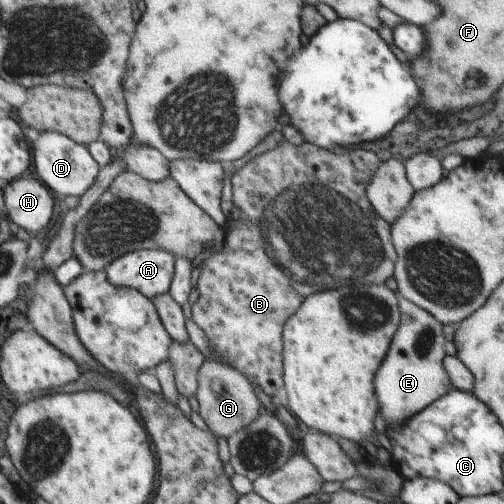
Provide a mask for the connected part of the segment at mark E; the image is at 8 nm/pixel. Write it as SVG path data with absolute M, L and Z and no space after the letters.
M402 297L399 299L401 321L393 336L382 364L374 378L379 411L390 425L399 429L407 418L420 412L430 402L444 396L452 389L443 360L447 354L443 324L429 312Z

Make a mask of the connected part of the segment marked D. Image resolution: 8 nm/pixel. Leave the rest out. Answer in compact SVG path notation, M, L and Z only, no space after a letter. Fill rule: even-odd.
M56 131L33 134L32 154L34 168L40 180L48 186L54 196L62 199L68 195L82 196L96 180L101 166L92 158L84 145L74 142L69 136Z

